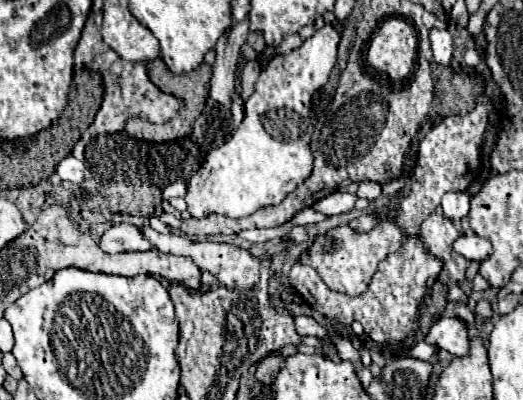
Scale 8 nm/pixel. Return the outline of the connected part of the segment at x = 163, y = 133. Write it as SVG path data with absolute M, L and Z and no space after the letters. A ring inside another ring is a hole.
M157 58L157 60L153 60L153 62L147 64L147 72L149 72L151 82L157 84L163 92L177 96L177 98L183 102L183 108L181 108L181 112L179 112L177 118L173 118L173 120L169 120L167 124L161 124L161 126L157 126L157 124L149 124L149 122L145 122L145 120L137 120L137 118L133 118L133 120L127 122L125 132L127 132L129 136L133 136L133 138L147 140L147 142L169 142L169 140L175 140L175 138L189 136L191 130L193 130L195 118L197 118L197 116L203 112L203 108L205 108L205 100L207 100L207 92L209 92L209 78L211 78L211 66L201 64L199 68L195 68L195 70L189 72L189 74L175 76L175 74L163 64L163 60Z

